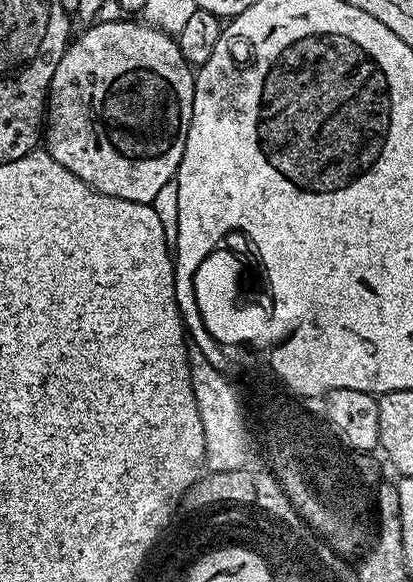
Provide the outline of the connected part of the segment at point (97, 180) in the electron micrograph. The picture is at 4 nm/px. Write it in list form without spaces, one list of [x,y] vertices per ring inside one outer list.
[[[125,17],[122,20],[101,23],[96,21],[87,29],[81,30],[80,39],[73,38],[64,51],[57,69],[54,70],[53,79],[48,86],[50,92],[50,122],[46,127],[46,150],[48,154],[58,161],[74,177],[78,177],[86,185],[94,190],[101,191],[110,197],[122,197],[122,201],[138,201],[139,203],[152,203],[154,197],[162,190],[162,185],[173,182],[176,178],[176,171],[180,168],[182,153],[186,149],[186,133],[190,129],[192,110],[194,109],[194,85],[196,76],[194,67],[186,61],[179,48],[177,40],[157,27],[147,22],[131,23],[131,18]]]

